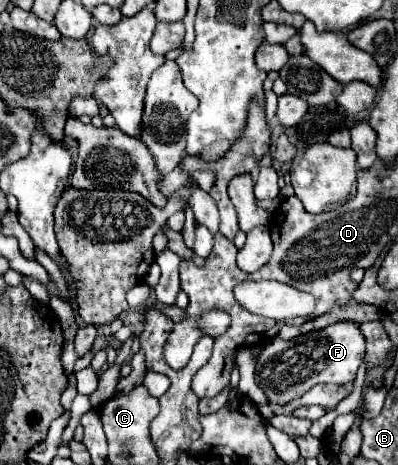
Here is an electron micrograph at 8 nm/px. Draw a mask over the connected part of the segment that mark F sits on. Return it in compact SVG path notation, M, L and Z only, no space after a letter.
M339 321L325 329L311 331L289 341L273 337L271 341L267 341L257 359L255 381L269 397L271 407L285 405L291 399L301 397L317 383L345 385L347 381L353 381L359 365L365 359L365 345L365 337L359 325L353 321Z

